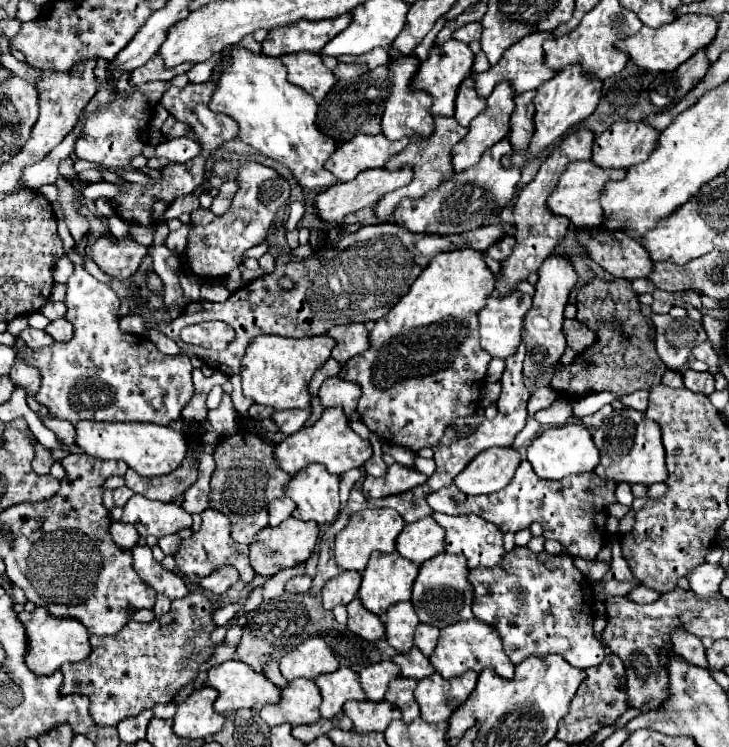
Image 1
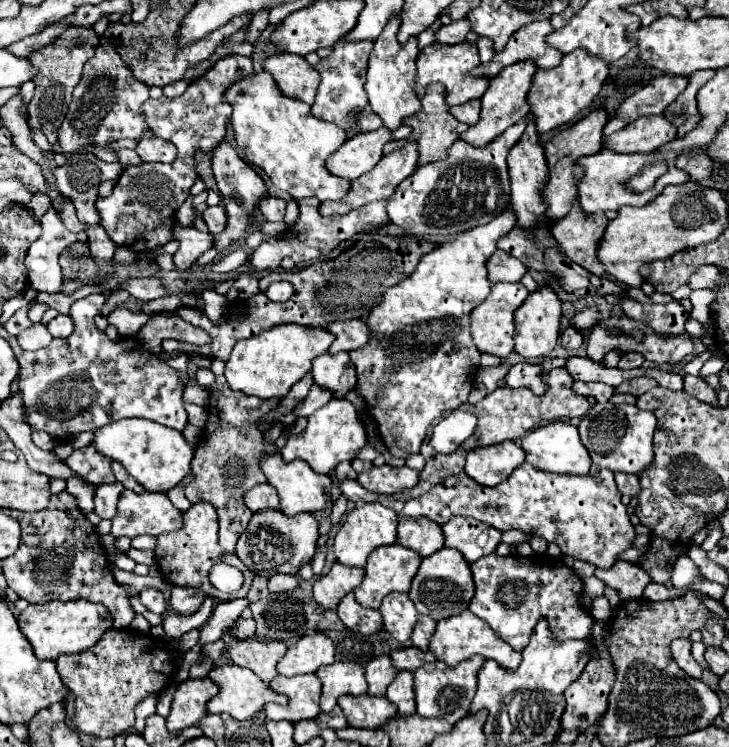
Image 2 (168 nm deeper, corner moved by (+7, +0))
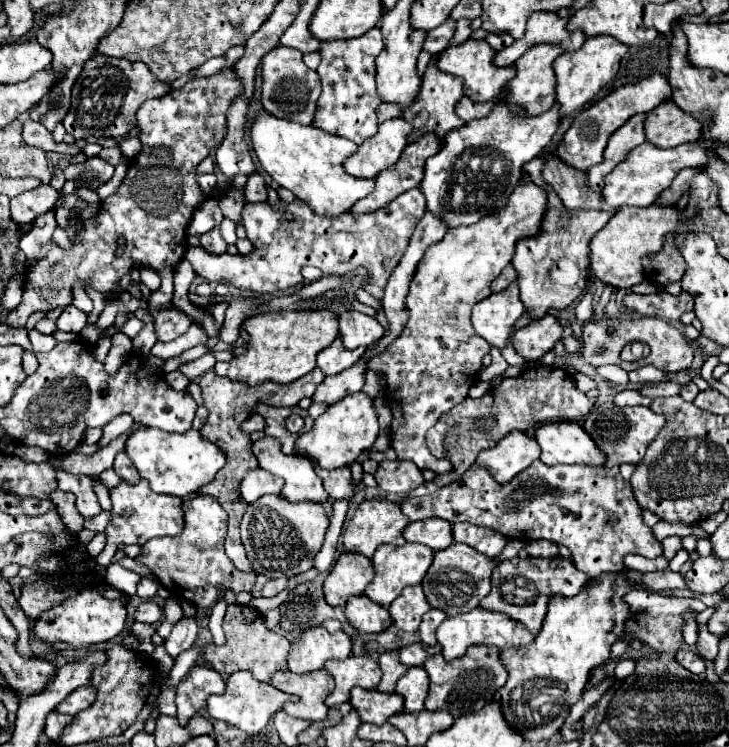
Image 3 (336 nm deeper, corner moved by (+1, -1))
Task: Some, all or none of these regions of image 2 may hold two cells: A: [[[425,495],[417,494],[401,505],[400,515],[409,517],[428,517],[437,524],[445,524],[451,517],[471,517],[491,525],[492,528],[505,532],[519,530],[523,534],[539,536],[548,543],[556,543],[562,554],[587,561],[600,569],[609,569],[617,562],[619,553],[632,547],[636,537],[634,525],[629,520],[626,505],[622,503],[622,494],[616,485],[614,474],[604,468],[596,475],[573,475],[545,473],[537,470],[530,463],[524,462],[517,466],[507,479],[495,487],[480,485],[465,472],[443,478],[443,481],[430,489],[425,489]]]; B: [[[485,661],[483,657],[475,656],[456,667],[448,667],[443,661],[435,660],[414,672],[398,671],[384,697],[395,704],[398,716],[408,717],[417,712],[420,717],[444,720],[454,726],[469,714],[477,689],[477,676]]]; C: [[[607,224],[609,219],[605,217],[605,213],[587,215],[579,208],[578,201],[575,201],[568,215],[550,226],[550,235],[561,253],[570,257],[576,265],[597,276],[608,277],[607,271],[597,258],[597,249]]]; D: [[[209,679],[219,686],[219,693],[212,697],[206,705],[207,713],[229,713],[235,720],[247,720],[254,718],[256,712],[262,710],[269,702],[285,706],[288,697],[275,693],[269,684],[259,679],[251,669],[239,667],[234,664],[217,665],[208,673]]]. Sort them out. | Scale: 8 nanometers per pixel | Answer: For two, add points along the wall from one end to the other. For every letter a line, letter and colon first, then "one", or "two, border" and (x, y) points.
A: one
B: two, border (413, 672), (412, 681), (416, 711)
C: one
D: one

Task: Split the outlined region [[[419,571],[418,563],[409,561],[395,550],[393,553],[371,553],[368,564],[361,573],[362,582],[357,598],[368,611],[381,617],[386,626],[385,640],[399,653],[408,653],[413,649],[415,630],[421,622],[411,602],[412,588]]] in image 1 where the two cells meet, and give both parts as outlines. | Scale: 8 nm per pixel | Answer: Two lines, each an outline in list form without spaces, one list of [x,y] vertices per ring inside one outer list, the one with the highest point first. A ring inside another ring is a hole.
[[[397,550],[393,553],[382,553],[374,551],[370,554],[368,564],[364,568],[360,590],[357,598],[368,611],[383,618],[386,610],[400,601],[411,601],[412,588],[415,580],[418,578],[420,565],[402,557]]]
[[[400,601],[386,610],[382,618],[386,626],[385,640],[399,653],[408,653],[414,646],[414,634],[420,618],[411,601]]]

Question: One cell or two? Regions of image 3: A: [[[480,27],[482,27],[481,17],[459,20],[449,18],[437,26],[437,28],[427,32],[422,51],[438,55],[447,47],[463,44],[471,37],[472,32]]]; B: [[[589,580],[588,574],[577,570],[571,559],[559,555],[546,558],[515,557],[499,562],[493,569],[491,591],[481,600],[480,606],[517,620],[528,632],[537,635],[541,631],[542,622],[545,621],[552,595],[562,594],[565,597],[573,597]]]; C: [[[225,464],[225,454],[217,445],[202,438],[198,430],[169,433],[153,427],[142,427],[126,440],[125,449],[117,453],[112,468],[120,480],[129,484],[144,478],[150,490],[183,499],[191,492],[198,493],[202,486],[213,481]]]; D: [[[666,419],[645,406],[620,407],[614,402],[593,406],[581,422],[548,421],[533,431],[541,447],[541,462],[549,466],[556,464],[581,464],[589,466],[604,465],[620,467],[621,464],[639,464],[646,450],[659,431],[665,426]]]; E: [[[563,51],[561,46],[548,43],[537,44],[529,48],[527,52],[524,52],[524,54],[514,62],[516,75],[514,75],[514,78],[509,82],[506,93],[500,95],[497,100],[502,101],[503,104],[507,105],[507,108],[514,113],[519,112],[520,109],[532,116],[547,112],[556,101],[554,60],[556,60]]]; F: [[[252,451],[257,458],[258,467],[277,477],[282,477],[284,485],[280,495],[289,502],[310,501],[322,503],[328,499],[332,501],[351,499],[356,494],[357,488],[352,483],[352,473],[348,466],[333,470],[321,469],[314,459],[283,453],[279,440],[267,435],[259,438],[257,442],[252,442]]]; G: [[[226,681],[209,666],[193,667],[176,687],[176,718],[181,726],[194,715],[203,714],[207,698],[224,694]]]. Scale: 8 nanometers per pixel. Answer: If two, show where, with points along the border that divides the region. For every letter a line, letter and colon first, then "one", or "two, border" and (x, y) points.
A: two, border (456, 20), (454, 32), (448, 43), (449, 46)
B: one
C: two, border (124, 449), (132, 463), (140, 477)
D: two, border (581, 422), (584, 430), (605, 456), (604, 464)
E: one
F: two, border (310, 459), (316, 473), (321, 478), (323, 489), (328, 498)
G: one

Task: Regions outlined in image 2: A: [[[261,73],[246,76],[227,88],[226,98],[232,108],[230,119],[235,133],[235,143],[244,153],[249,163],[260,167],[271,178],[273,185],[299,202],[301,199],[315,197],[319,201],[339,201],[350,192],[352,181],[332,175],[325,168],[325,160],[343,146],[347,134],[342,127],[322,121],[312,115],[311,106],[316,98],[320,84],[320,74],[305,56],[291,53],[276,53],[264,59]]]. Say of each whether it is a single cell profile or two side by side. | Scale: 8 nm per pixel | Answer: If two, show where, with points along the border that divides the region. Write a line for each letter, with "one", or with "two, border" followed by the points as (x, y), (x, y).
A: two, border (263, 70), (274, 78), (283, 93), (298, 98), (310, 106)

